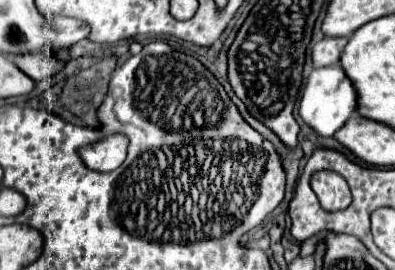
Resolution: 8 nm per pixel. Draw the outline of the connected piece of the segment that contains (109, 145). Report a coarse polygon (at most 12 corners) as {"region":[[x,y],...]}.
{"region":[[113,134],[83,148],[87,166],[111,172],[127,156],[127,138]]}

